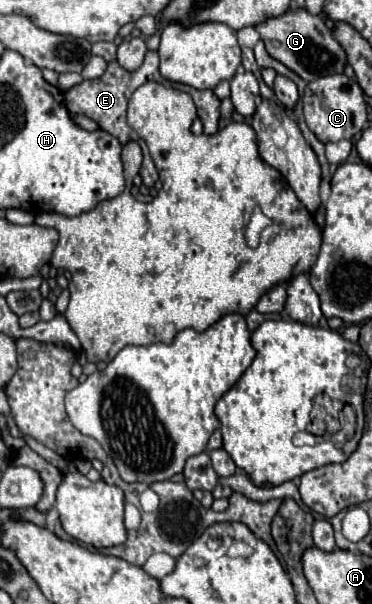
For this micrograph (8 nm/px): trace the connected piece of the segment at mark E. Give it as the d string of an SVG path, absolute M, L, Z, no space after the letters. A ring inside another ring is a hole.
M148 51L142 67L138 67L136 71L128 71L128 69L124 69L118 61L110 61L110 63L108 63L108 69L106 69L106 73L104 73L102 77L92 79L92 81L82 81L80 85L74 85L72 89L66 91L66 107L68 107L70 113L78 113L78 115L86 115L86 117L94 119L94 121L100 125L100 129L104 129L104 131L108 131L110 135L114 135L120 143L128 143L130 139L138 141L140 147L142 147L142 151L144 151L144 163L142 163L142 169L140 169L140 177L142 177L142 181L144 181L146 187L154 187L154 183L158 181L158 173L156 173L154 161L150 159L150 153L148 153L148 149L146 149L146 143L144 143L138 135L134 135L134 133L128 129L128 125L126 125L128 99L132 97L132 93L134 93L140 85L144 85L144 83L148 83L148 81L156 81L156 83L162 83L162 85L172 85L172 83L168 83L168 81L160 75L160 71L158 71L158 53L156 53L156 51Z

